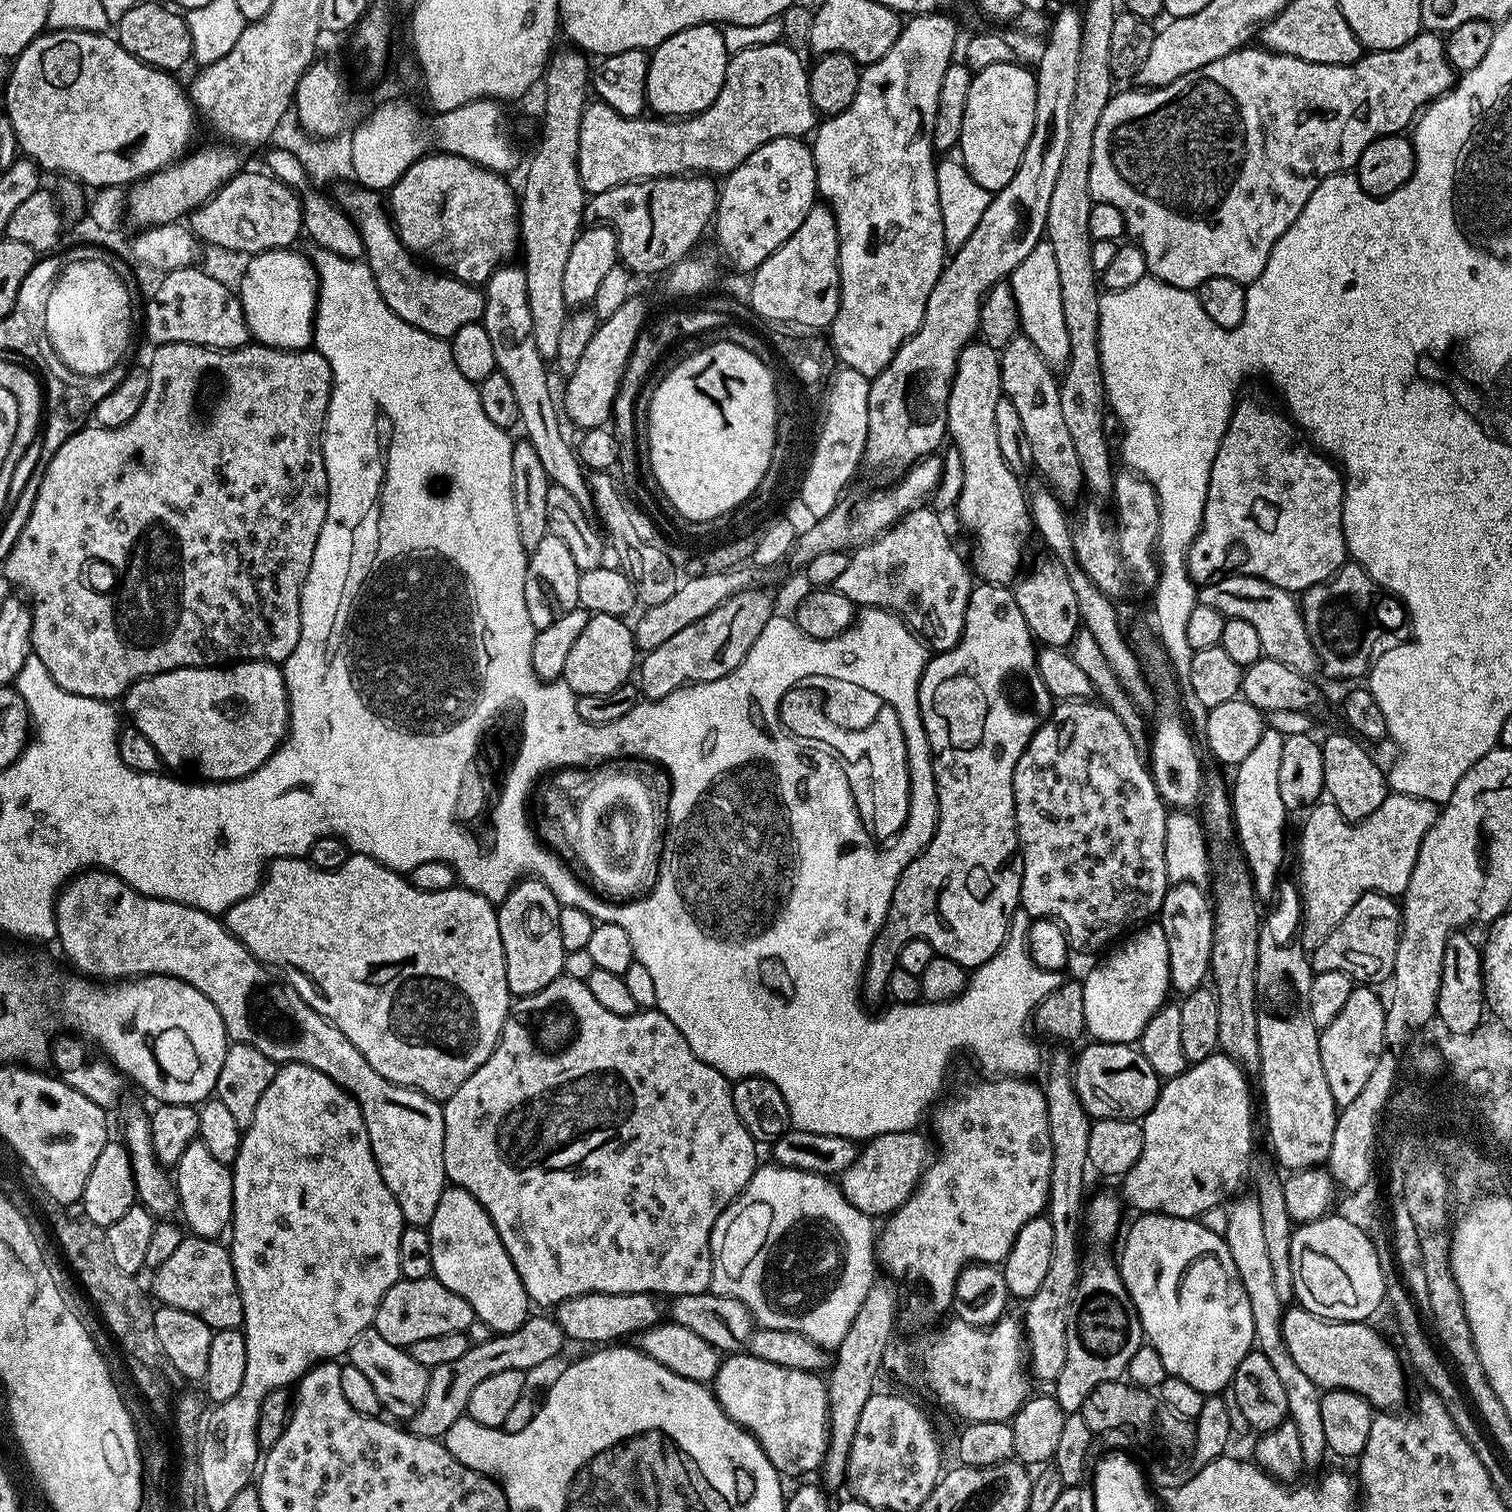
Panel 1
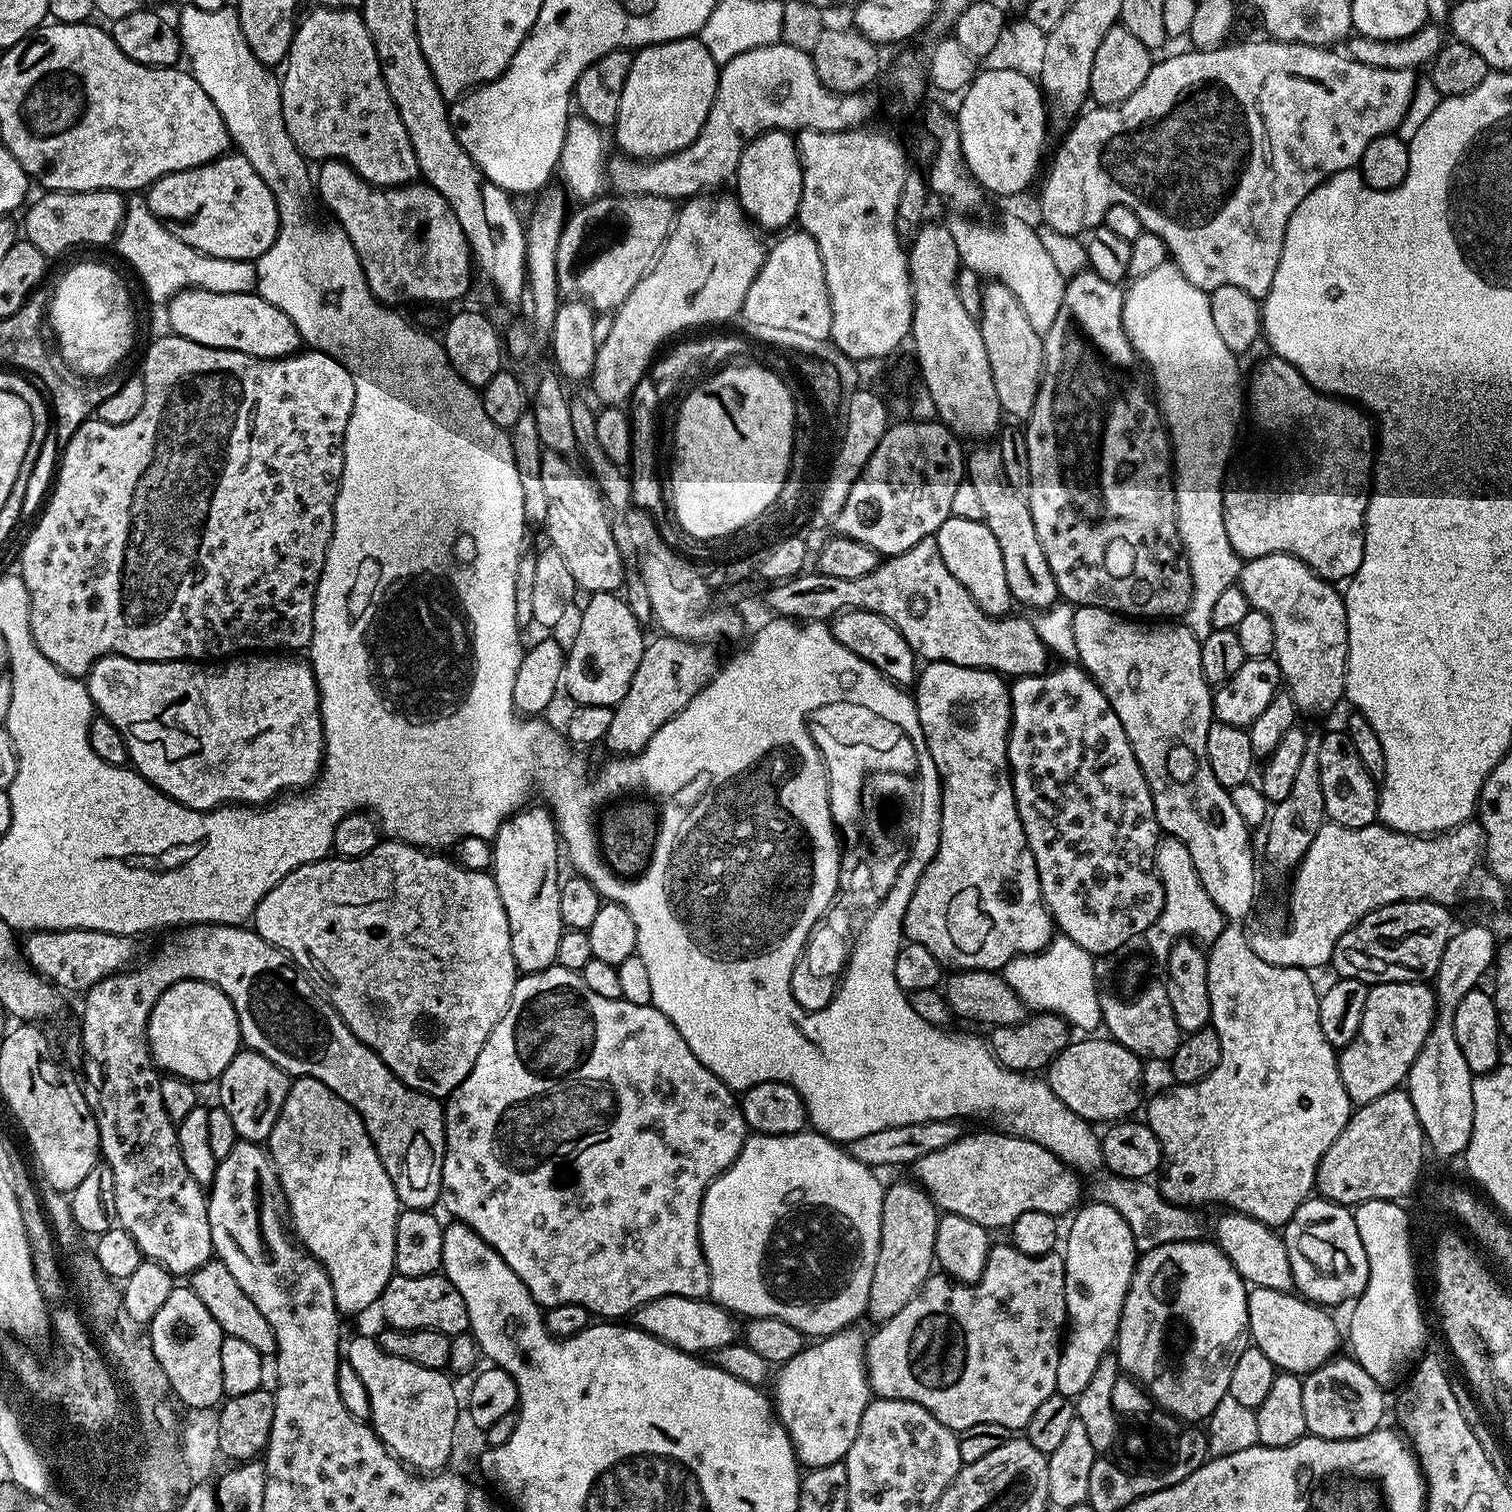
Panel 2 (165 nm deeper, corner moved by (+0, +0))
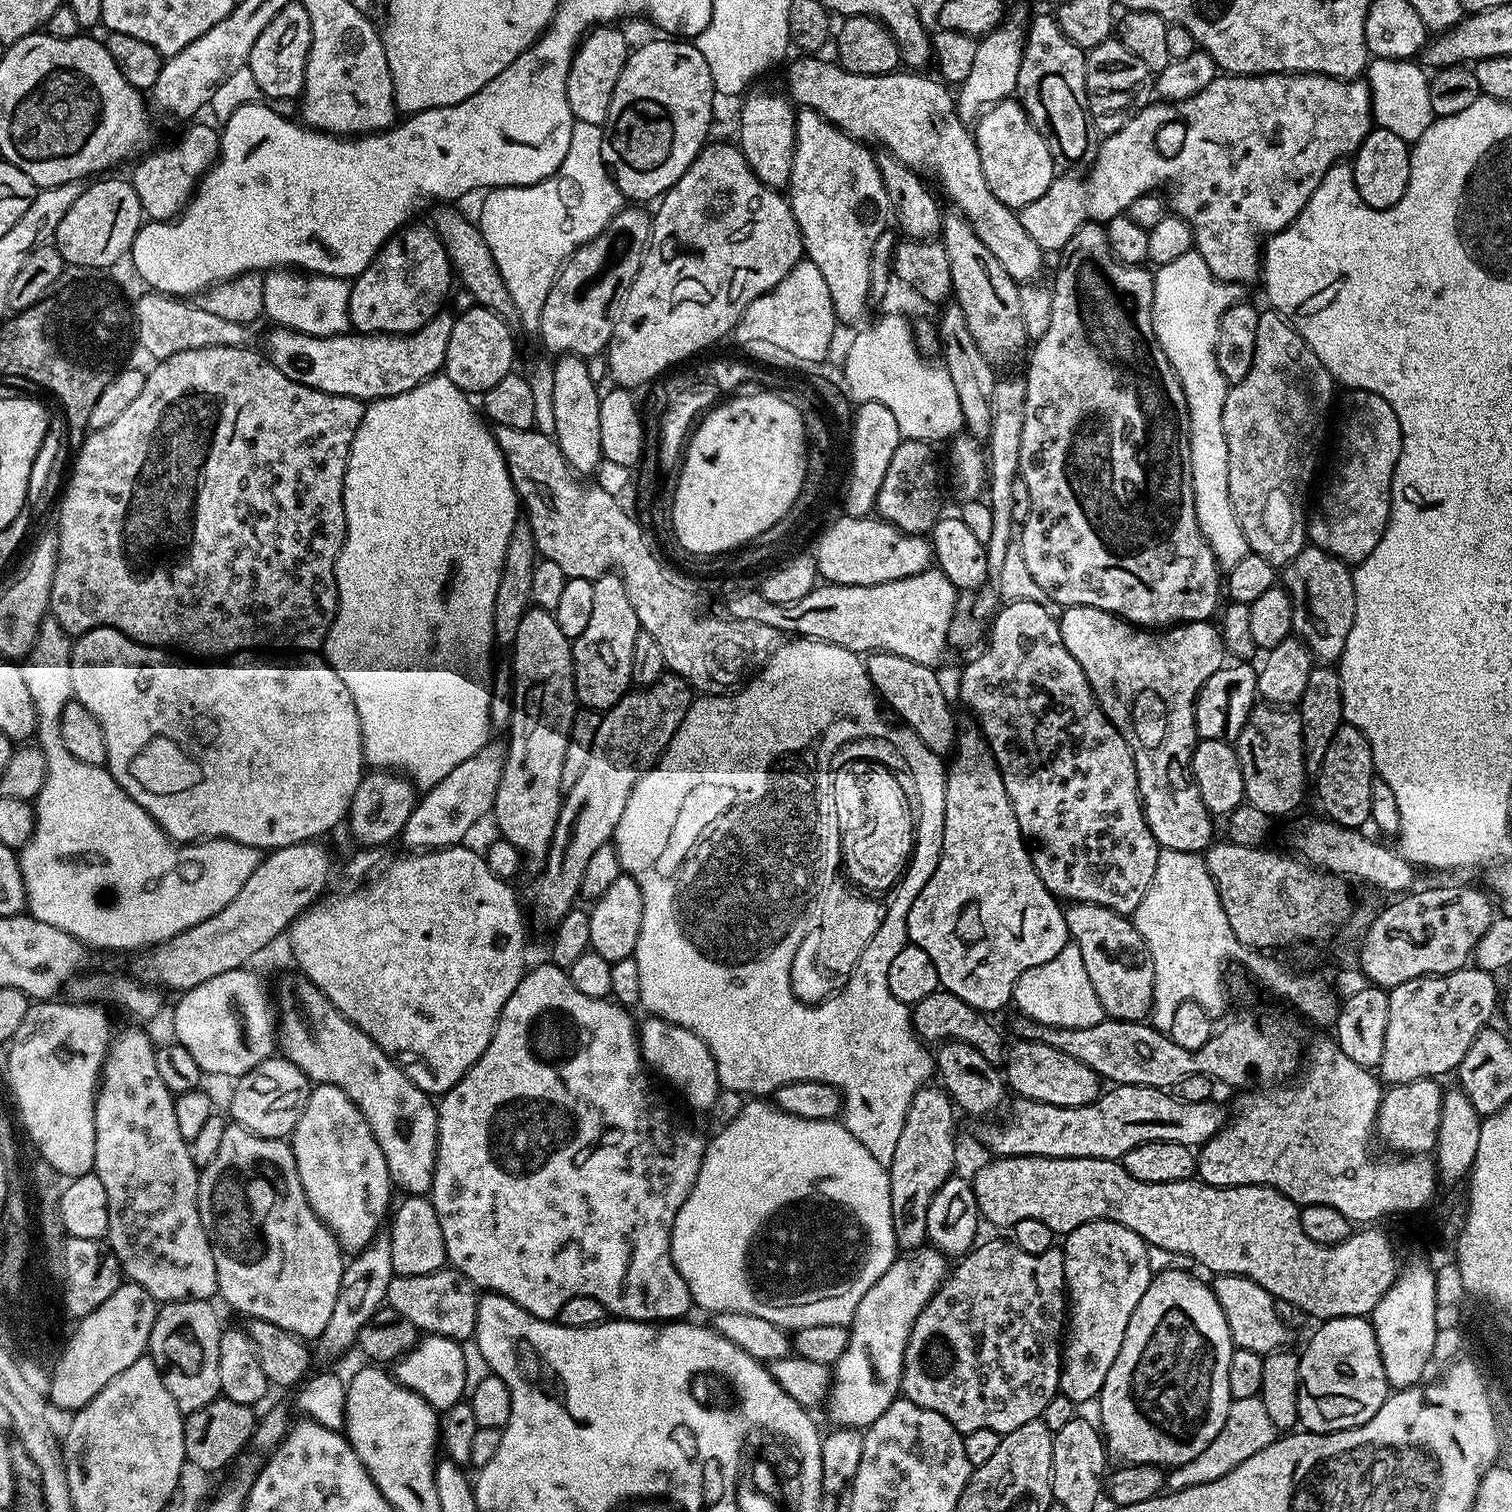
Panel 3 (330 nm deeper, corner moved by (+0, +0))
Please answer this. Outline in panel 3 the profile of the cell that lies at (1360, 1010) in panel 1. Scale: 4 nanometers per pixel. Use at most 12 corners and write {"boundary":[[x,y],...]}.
{"boundary":[[1475,966],[1388,992],[1385,1085],[1455,1073],[1498,1008]]}

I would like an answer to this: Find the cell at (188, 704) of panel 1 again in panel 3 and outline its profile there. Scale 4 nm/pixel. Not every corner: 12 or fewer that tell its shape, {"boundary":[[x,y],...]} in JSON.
{"boundary":[[113,628],[70,682],[168,839],[341,826],[358,710],[323,659],[171,660]]}

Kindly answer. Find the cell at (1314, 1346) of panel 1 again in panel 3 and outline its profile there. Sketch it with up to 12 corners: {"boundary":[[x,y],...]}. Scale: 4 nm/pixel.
{"boundary":[[1248,1276],[1211,1281],[1233,1345],[1285,1347],[1277,1301]]}

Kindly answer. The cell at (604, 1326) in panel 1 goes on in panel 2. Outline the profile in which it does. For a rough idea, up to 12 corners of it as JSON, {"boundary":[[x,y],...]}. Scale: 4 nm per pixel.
{"boundary":[[663,1296],[635,1327],[683,1352],[737,1343],[737,1317],[711,1298]]}

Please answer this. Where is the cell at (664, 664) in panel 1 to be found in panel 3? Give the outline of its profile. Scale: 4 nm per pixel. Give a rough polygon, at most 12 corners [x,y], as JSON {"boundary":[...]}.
{"boundary":[[664,674],[601,715],[532,896],[551,934],[668,750],[694,689]]}

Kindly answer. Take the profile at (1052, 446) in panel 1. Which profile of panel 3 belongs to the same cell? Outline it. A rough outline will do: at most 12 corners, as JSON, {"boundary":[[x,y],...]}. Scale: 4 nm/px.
{"boundary":[[959,210],[938,236],[952,296],[993,365],[1030,340],[1021,285]]}

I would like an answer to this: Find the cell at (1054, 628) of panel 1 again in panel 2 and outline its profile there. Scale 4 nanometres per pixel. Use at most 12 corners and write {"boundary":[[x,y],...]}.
{"boundary":[[999,443],[966,456],[998,538],[1006,586],[1031,610],[1057,603],[1034,518]]}

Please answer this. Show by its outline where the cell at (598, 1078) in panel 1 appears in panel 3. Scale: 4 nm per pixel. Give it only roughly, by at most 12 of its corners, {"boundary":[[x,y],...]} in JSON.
{"boundary":[[551,962],[436,1109],[447,1263],[555,1321],[694,1308],[706,1140]]}

